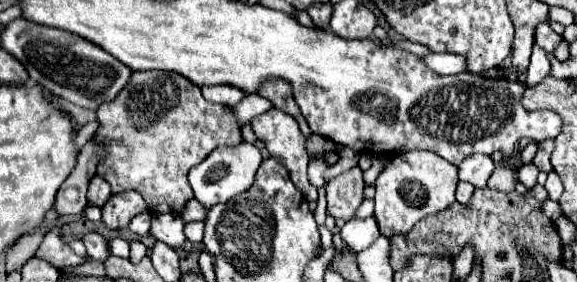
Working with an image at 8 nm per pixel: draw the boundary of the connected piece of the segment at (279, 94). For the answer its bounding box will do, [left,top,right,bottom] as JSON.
[257,80,311,136]

